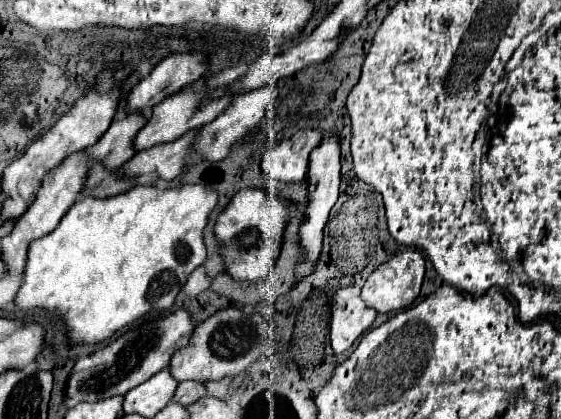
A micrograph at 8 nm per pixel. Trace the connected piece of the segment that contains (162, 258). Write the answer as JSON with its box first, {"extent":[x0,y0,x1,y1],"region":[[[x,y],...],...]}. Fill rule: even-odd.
{"extent":[16,184,218,344],"region":[[[182,184],[180,188],[166,190],[158,186],[134,186],[110,198],[78,198],[50,234],[30,244],[26,276],[16,294],[18,308],[30,310],[40,306],[58,312],[78,344],[102,342],[150,310],[170,310],[190,272],[206,260],[204,228],[216,206],[218,190],[208,184]]]}

